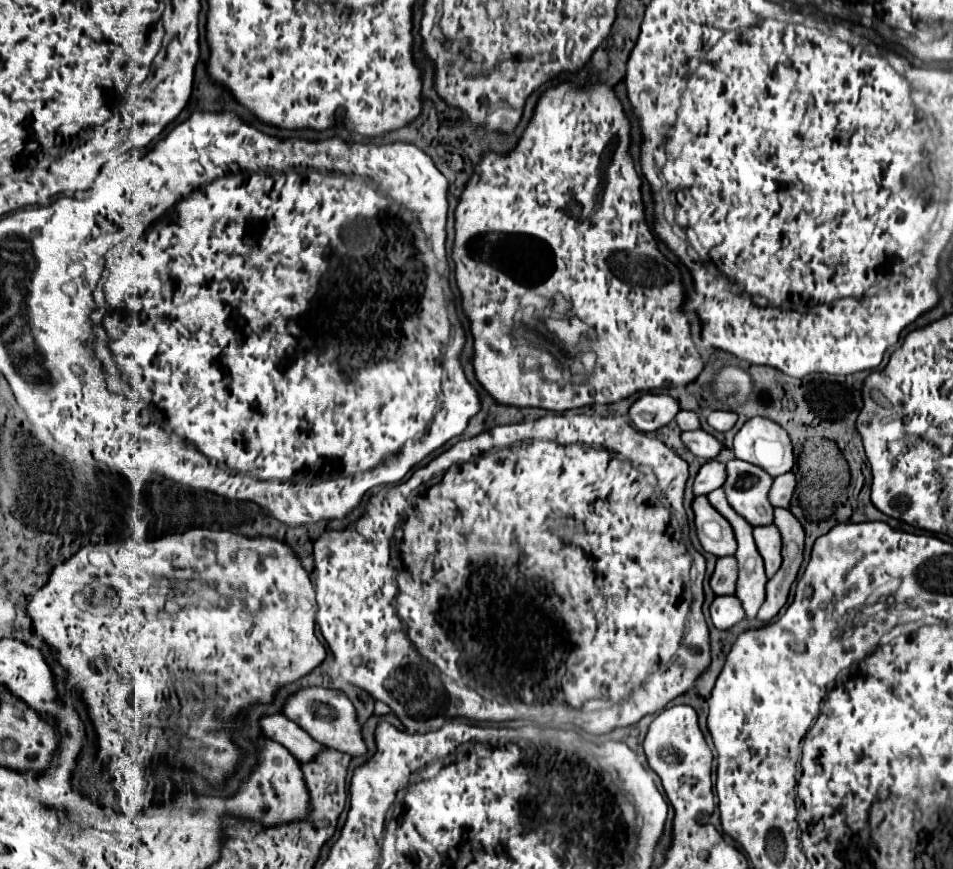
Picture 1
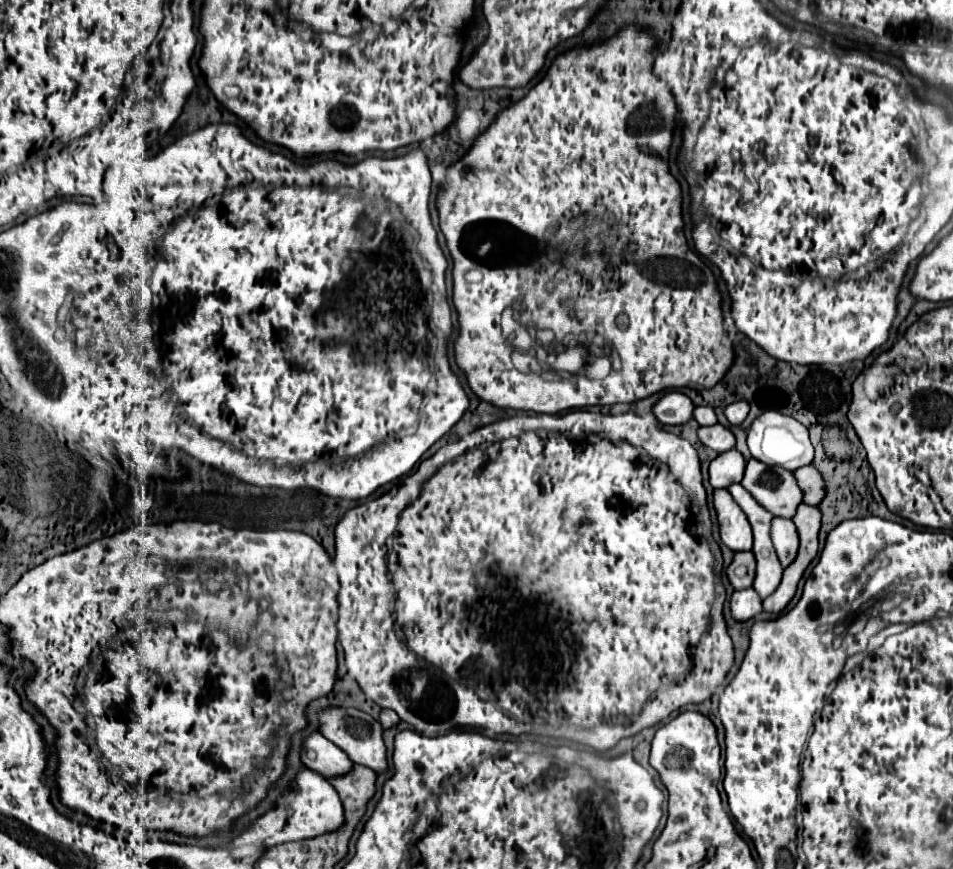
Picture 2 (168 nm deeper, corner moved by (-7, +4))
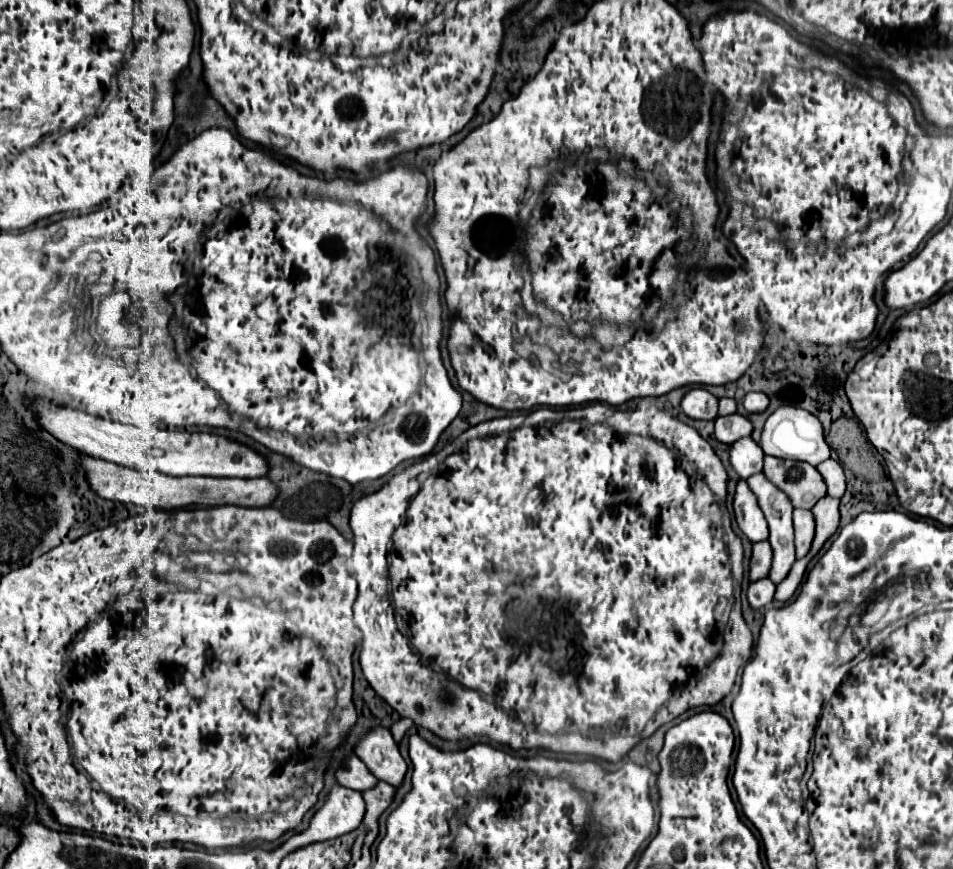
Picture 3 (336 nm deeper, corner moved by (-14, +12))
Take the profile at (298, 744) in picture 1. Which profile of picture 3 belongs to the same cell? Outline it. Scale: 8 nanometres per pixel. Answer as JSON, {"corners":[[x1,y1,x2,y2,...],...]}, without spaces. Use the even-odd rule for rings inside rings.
{"corners":[[352,756,348,760,346,770,336,772,336,780,340,786,346,786,346,788,356,790,356,792,366,792,378,784,378,780,370,774,366,764,358,756]]}

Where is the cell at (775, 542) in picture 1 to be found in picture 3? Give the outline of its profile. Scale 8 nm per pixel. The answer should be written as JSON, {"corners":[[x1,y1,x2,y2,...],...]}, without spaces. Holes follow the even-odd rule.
{"corners":[[794,510,796,530,796,558,804,558,814,538,814,516,810,510]]}

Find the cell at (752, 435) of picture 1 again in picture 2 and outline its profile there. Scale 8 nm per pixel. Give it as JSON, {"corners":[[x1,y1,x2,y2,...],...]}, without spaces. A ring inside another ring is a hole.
{"corners":[[765,410,765,414,753,420,747,432,747,446,755,460,765,462,767,466,783,466,785,470,791,470,791,472,811,464,813,460,813,446,811,446,807,428,795,418,779,414,777,410]]}

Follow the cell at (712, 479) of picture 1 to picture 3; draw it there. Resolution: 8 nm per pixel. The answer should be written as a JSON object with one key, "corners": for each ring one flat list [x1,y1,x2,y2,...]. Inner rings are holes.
{"corners":[[750,436,748,438,740,438,738,442,732,444,730,464,740,474,740,478,746,480,752,474,762,472,762,468,764,468,764,450]]}

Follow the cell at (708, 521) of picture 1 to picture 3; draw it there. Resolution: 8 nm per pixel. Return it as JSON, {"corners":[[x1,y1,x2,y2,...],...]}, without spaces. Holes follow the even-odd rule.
{"corners":[[740,480,736,488,736,498,734,498,734,514,740,530,752,540,768,540,768,524,764,518,764,512,758,506,758,500,754,492,750,490,746,480]]}

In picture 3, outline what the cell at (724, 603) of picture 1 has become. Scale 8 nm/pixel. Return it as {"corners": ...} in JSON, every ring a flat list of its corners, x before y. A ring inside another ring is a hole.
{"corners":[[770,578,756,580,748,588,748,602,754,610,764,608,766,604,770,604,774,600,774,592,776,592,776,584]]}

